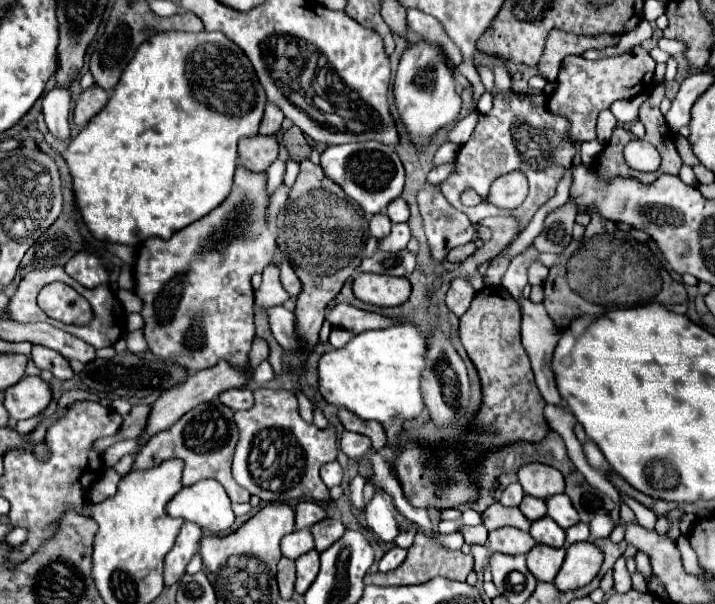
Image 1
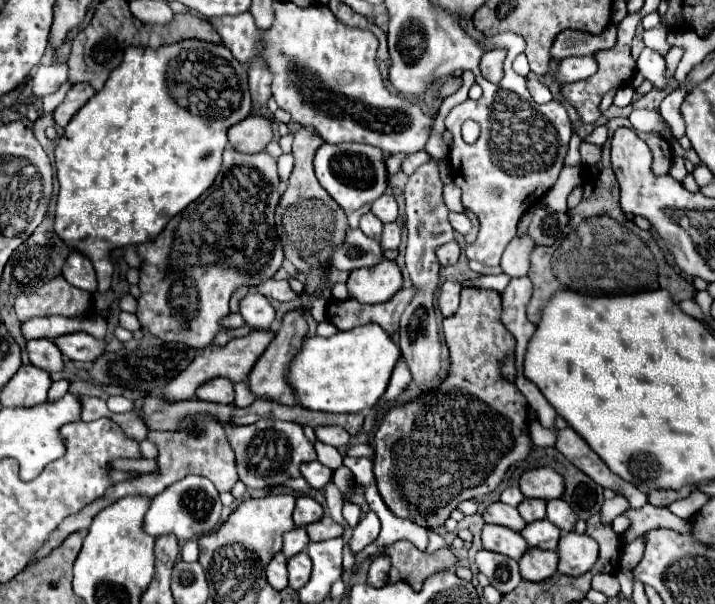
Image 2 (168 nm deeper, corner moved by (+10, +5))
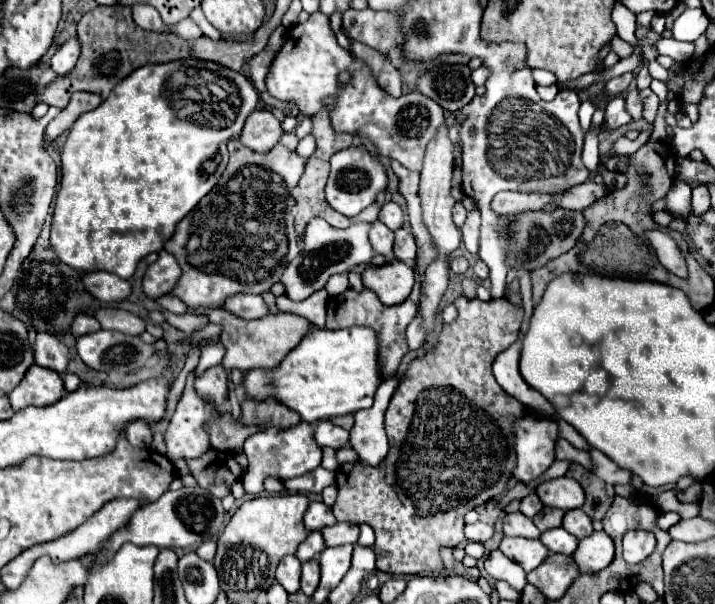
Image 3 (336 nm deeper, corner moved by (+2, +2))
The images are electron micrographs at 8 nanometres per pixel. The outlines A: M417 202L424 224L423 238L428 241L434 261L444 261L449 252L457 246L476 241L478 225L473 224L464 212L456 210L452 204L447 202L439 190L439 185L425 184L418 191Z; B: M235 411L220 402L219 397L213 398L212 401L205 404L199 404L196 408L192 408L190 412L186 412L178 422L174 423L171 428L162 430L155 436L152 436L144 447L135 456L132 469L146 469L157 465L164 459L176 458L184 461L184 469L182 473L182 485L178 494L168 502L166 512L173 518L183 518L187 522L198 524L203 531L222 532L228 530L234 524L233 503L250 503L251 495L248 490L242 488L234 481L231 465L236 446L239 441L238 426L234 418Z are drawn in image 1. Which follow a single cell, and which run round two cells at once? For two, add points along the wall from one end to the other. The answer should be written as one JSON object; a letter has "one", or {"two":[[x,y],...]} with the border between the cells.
{"A":"one","B":{"two":[[183,486],[199,479],[212,478],[225,489],[227,496],[233,502]]}}

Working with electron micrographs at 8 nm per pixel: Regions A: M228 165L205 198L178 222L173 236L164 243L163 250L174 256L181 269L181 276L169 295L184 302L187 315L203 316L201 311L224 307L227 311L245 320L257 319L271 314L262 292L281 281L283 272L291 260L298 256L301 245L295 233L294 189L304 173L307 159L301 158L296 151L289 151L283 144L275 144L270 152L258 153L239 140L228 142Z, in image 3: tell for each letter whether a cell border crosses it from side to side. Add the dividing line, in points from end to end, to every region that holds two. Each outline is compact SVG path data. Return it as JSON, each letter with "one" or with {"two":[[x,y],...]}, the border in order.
{"A":{"two":[[260,295],[255,293],[236,293],[231,295],[222,304],[223,306]]}}

